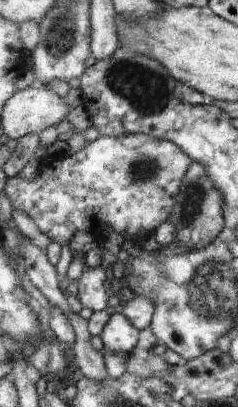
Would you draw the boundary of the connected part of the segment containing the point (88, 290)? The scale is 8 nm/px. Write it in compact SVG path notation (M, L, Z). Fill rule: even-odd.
M105 266L88 268L79 279L78 297L83 308L89 308L94 312L104 311L107 308L108 294L105 292L104 282Z

